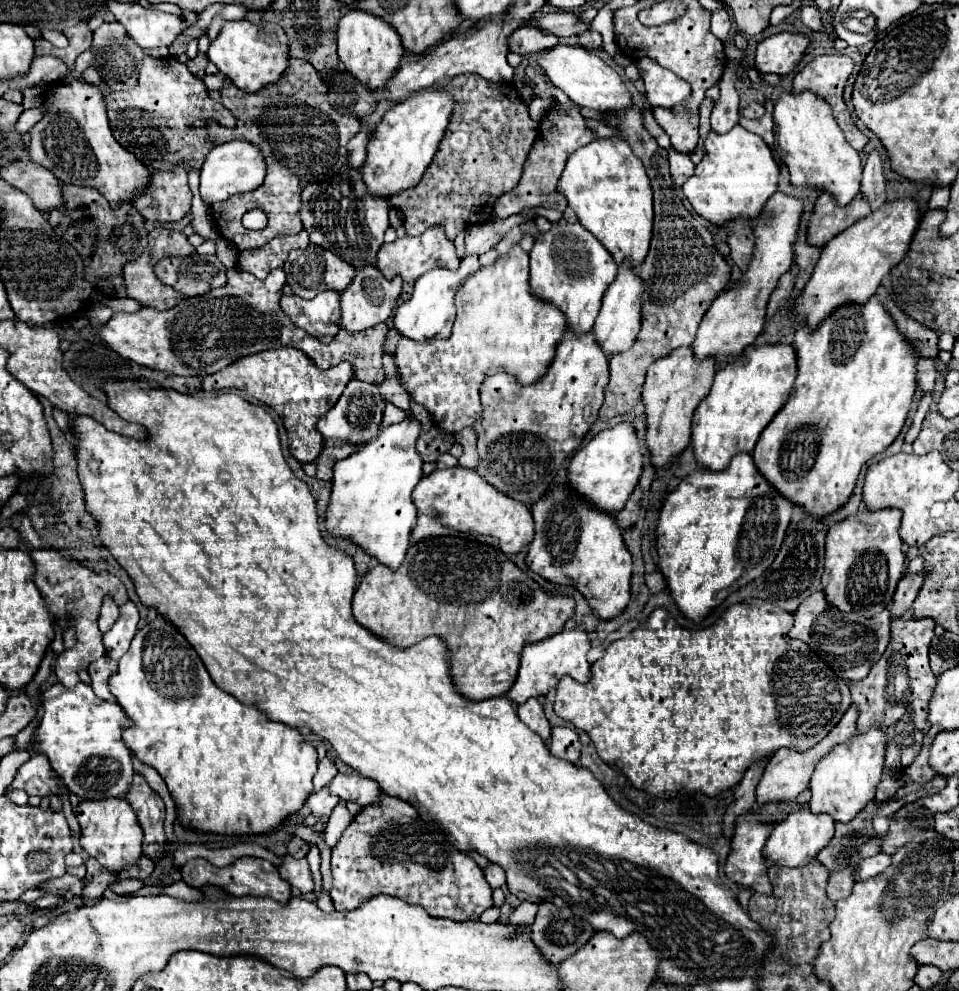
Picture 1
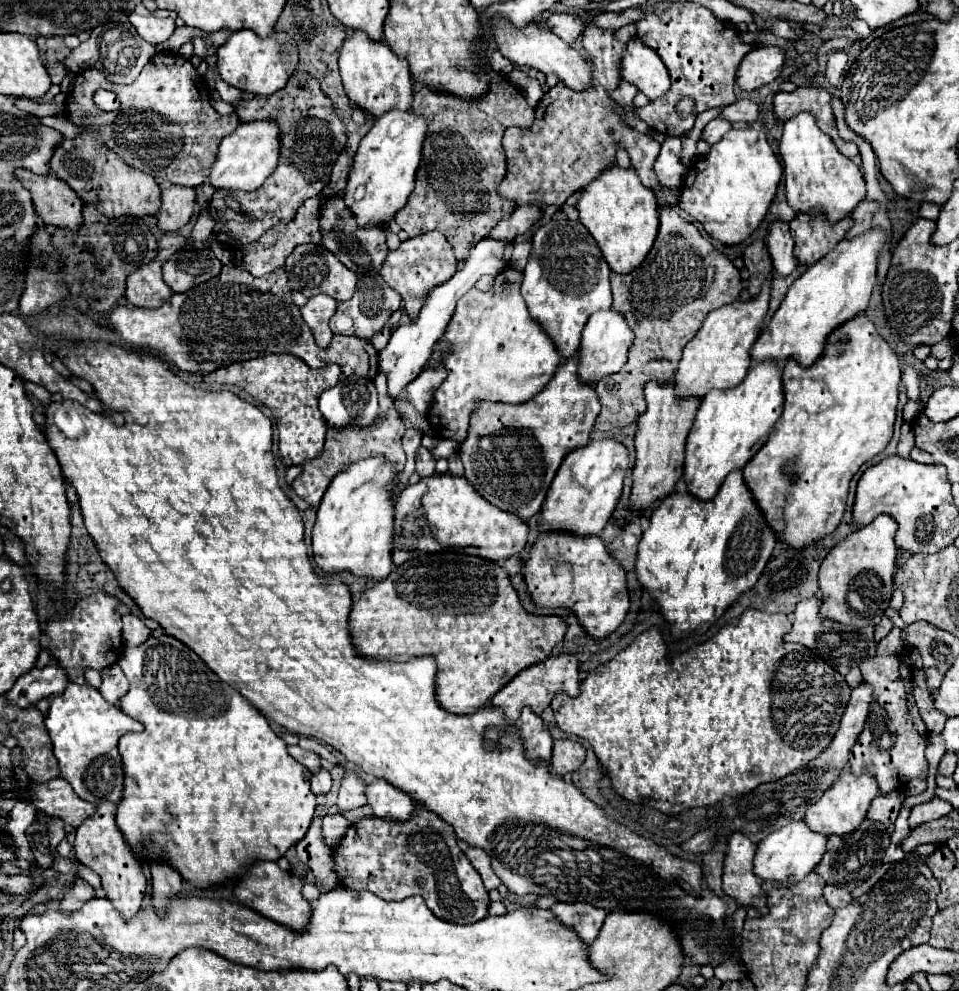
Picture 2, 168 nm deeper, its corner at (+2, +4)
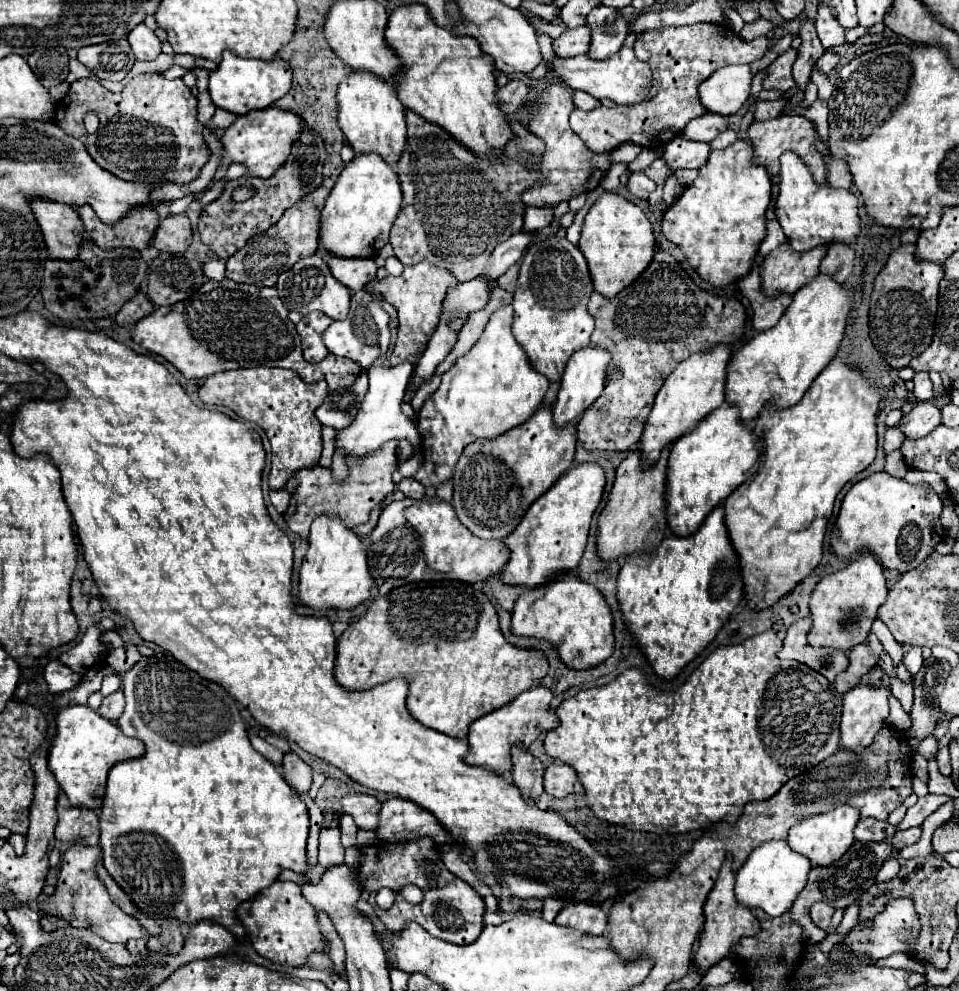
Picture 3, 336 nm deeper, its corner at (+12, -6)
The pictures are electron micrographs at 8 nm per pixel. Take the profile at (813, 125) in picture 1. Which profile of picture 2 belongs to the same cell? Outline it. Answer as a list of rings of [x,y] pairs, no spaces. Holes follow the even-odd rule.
[[[808,111],[784,121],[780,155],[784,163],[786,199],[798,213],[824,211],[830,221],[838,221],[852,213],[854,207],[866,197],[866,185],[860,167],[838,151],[834,141],[820,131],[816,117]]]

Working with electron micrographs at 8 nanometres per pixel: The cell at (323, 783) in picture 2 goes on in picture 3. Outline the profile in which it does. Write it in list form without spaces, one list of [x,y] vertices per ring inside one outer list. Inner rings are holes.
[[[294,751],[284,755],[282,765],[284,765],[284,771],[286,771],[286,781],[294,791],[304,793],[304,791],[310,789],[310,785],[312,785],[312,769]]]

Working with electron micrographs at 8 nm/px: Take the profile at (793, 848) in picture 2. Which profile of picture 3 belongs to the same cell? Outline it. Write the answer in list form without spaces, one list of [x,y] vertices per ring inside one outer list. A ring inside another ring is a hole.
[[[768,841],[756,847],[742,869],[736,873],[736,901],[746,909],[762,909],[770,917],[780,917],[792,909],[798,893],[806,885],[810,869],[812,867],[808,865],[808,859],[788,849],[786,841]]]

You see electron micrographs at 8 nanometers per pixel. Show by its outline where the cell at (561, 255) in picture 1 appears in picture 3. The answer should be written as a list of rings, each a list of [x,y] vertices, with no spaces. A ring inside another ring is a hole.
[[[566,237],[538,239],[528,247],[512,301],[512,333],[518,345],[526,351],[532,367],[548,377],[548,381],[560,381],[572,353],[590,345],[594,319],[586,313],[586,303],[592,293],[594,287],[586,259]]]

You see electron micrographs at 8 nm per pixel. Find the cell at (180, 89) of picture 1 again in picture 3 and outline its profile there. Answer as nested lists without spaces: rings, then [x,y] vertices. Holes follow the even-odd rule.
[[[144,73],[132,77],[130,83],[122,89],[122,93],[110,93],[94,79],[78,79],[70,85],[70,91],[58,103],[54,121],[72,137],[84,141],[88,153],[100,167],[108,169],[110,173],[126,181],[140,181],[140,183],[172,181],[180,185],[190,183],[192,179],[198,177],[200,169],[210,157],[210,149],[206,147],[202,137],[204,125],[196,119],[196,97],[192,97],[190,89],[184,85],[182,79],[168,81],[160,73]],[[88,111],[94,111],[100,119],[100,129],[94,135],[88,135],[84,129],[84,115]]]

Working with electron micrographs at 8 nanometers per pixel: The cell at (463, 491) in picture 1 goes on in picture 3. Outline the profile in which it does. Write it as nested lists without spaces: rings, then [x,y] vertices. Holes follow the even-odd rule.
[[[438,499],[392,501],[382,509],[368,543],[368,567],[380,595],[388,595],[390,589],[414,581],[448,579],[472,585],[498,575],[510,557],[504,541],[480,541],[480,537],[460,525],[452,505]]]

